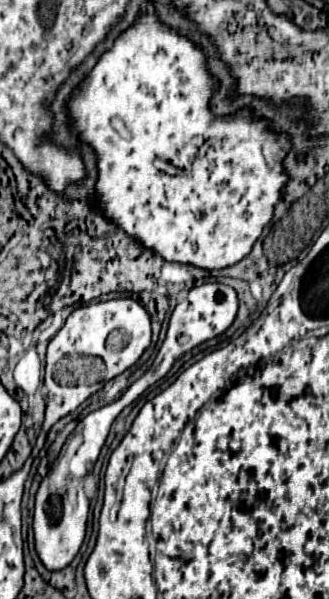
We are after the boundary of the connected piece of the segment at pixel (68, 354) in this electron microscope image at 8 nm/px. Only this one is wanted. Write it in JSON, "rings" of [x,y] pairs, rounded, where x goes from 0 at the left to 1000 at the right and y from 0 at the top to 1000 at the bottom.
{"rings":[[[395,496],[304,503],[225,516],[195,546],[152,569],[140,589],[134,643],[146,649],[146,673],[134,733],[182,696],[225,686],[280,656],[310,649],[322,636],[401,613],[456,576],[456,563],[456,529],[438,513]]]}

